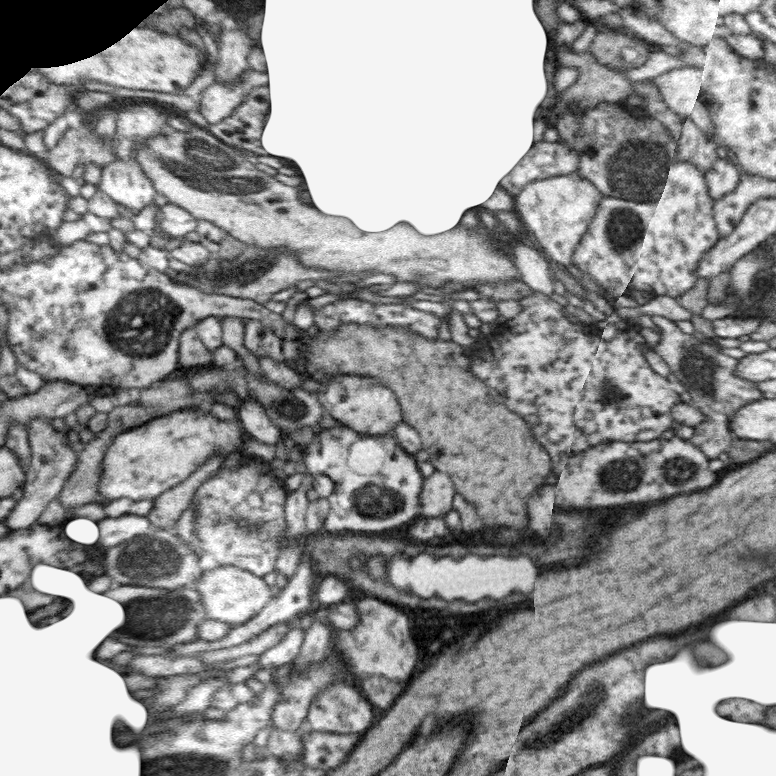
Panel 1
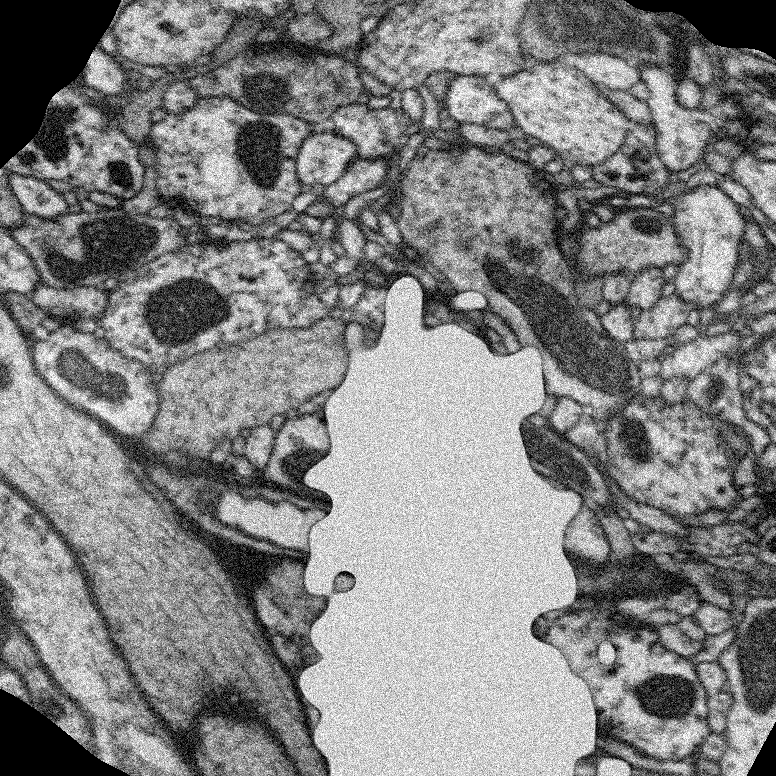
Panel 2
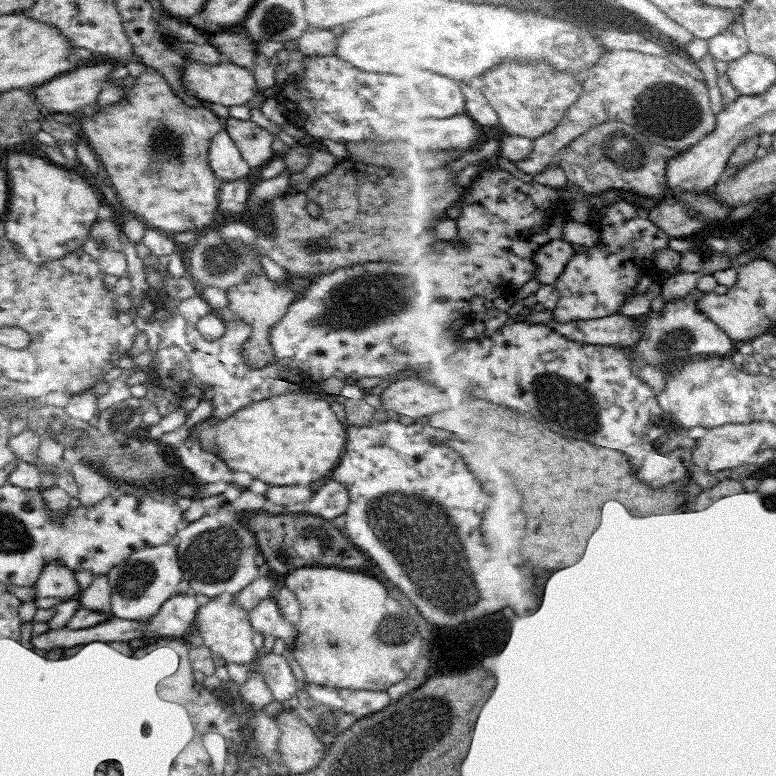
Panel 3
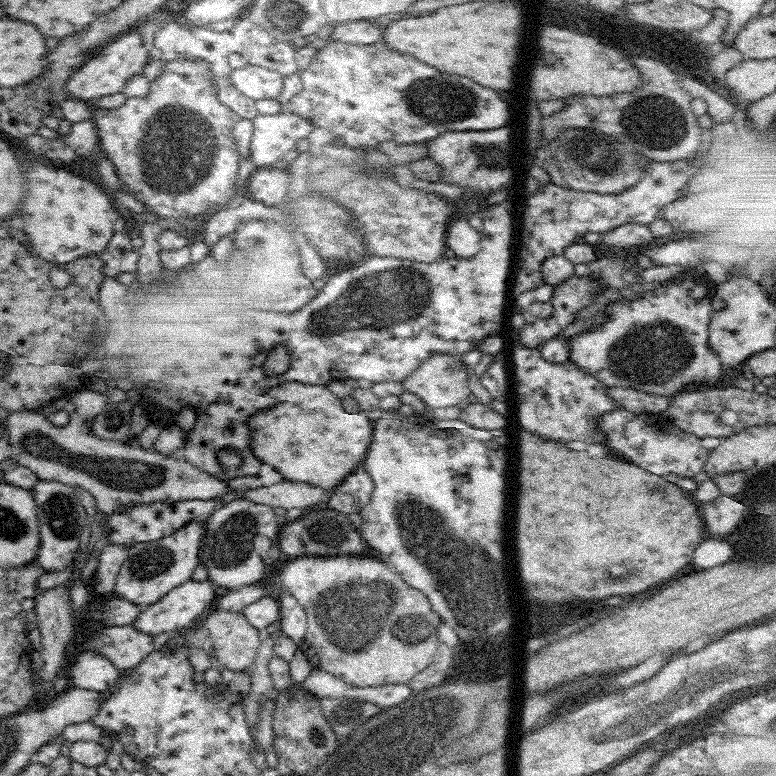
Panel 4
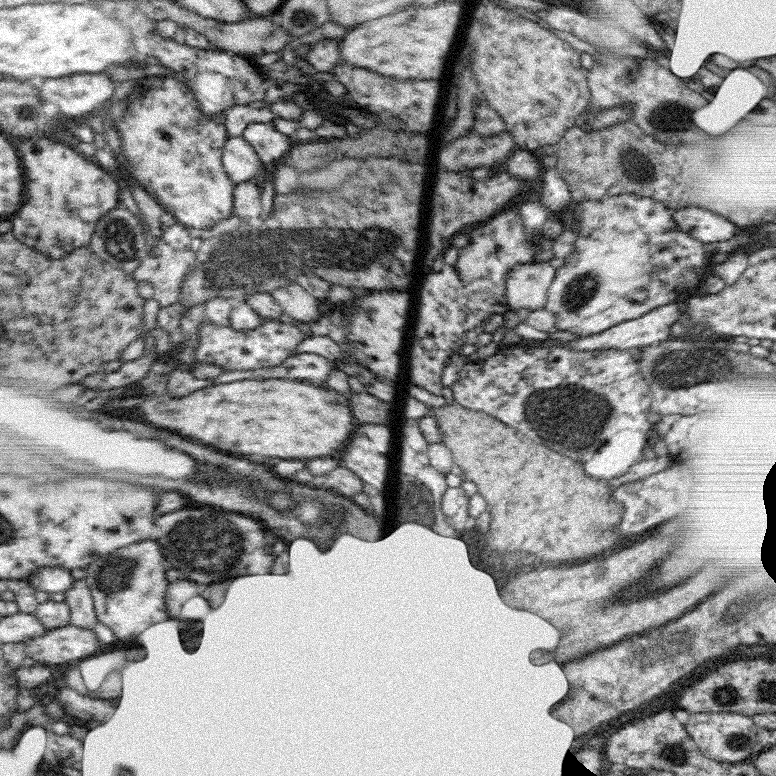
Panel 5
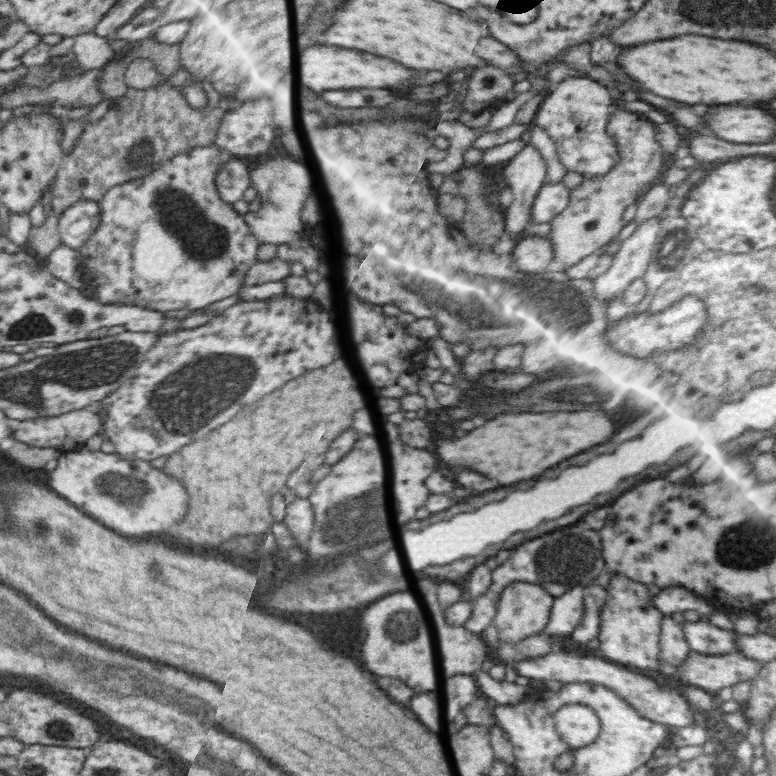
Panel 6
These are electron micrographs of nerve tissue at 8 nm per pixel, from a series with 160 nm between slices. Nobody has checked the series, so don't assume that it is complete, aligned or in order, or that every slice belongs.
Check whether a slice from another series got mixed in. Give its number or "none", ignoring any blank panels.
none

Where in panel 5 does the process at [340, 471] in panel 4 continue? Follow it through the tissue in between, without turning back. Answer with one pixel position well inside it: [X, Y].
[285, 418]

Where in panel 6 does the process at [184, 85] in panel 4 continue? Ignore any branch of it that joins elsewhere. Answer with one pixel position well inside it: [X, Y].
[589, 220]

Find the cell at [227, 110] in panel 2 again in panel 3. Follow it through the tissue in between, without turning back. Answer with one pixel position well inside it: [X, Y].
[594, 286]

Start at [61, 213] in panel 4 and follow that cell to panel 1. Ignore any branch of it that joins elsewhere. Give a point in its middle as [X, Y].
[22, 204]

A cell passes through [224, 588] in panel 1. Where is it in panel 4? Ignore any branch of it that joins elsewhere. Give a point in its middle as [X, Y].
[236, 644]

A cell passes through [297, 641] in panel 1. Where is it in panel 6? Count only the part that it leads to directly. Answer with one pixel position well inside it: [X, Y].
[657, 703]

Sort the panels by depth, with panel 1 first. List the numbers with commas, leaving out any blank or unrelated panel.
1, 2, 6, 5, 3, 4

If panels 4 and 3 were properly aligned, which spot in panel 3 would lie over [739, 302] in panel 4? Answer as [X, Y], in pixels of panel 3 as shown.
[754, 294]

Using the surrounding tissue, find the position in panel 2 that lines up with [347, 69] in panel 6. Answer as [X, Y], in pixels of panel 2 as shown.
[488, 115]

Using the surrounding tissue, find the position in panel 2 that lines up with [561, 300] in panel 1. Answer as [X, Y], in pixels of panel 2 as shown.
[278, 221]

